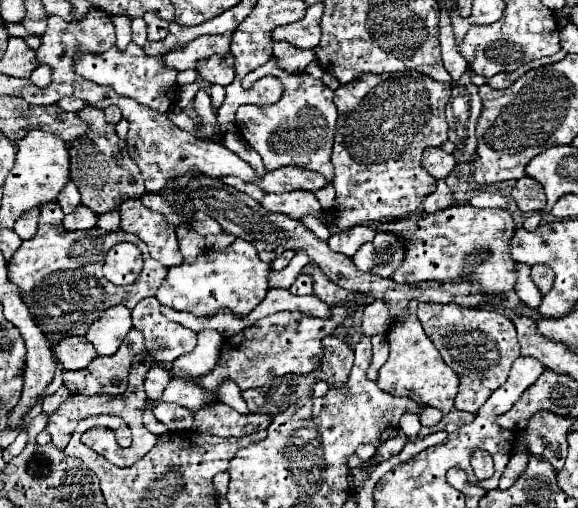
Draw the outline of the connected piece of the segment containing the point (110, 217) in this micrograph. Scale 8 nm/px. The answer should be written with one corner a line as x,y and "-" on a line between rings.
119,208
117,210
111,210
109,214
101,214
97,226
103,228
103,230
107,230
107,232
117,230
119,228

